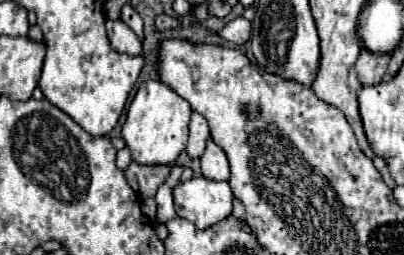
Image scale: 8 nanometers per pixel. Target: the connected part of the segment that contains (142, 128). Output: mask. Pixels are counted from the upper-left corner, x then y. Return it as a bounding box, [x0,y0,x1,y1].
[122,81,190,165]

